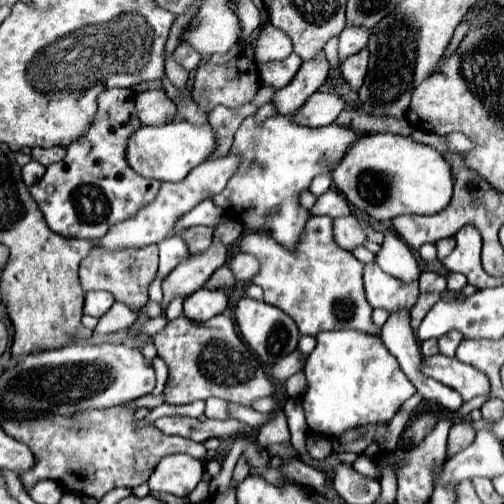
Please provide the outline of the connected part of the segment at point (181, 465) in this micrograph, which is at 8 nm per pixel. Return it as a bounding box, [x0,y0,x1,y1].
[149,455,203,497]

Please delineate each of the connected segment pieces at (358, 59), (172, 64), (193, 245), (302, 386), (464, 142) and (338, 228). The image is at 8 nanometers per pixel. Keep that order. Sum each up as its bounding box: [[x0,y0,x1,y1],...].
[[341,49,369,91],[165,53,189,89],[181,227,213,253],[285,371,307,398],[447,133,473,153],[333,215,367,251]]

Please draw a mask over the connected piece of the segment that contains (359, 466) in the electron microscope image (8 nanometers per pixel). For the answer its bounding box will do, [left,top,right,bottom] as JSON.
[353,457,379,481]

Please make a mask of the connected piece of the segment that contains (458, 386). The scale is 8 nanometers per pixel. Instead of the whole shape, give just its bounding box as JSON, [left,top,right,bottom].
[421,353,489,401]

